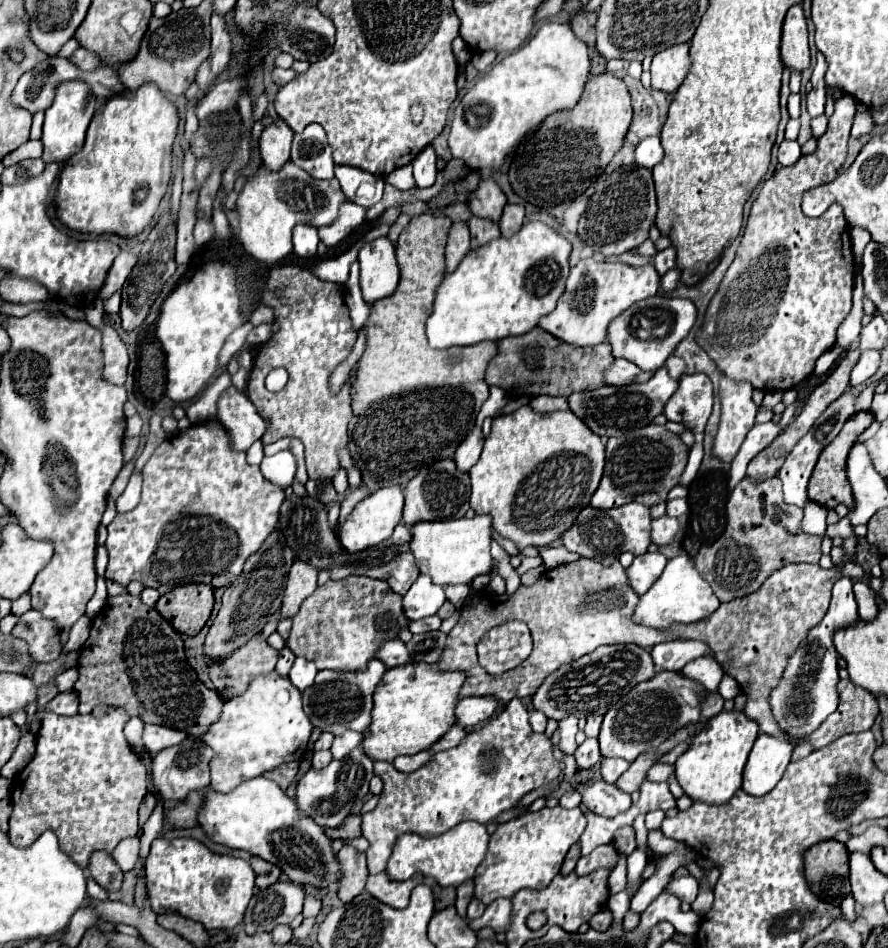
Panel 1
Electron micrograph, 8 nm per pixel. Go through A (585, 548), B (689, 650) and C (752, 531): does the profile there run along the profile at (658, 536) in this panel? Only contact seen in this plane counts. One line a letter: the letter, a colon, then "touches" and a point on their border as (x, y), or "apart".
A: touches (651, 531)
B: apart
C: apart

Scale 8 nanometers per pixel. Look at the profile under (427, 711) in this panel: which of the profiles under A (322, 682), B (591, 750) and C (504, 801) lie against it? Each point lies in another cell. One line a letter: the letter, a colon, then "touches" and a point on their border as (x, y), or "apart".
A: touches (372, 701)
B: apart
C: touches (383, 760)

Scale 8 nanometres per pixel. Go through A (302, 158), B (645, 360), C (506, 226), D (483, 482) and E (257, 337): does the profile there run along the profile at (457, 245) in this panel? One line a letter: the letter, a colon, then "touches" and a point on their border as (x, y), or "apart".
A: apart
B: apart
C: apart
D: apart
E: apart

